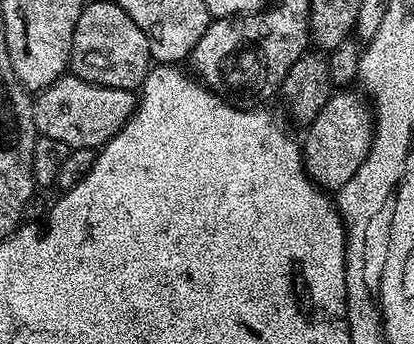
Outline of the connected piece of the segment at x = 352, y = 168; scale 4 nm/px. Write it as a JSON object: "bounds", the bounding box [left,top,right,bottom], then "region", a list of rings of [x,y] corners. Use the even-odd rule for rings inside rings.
{"bounds":[302,92,374,191],"region":[[[331,92],[326,106],[305,130],[302,155],[306,163],[306,176],[323,191],[342,189],[344,183],[356,175],[370,150],[370,140],[374,138],[372,113],[367,102],[359,97],[354,93]]]}

